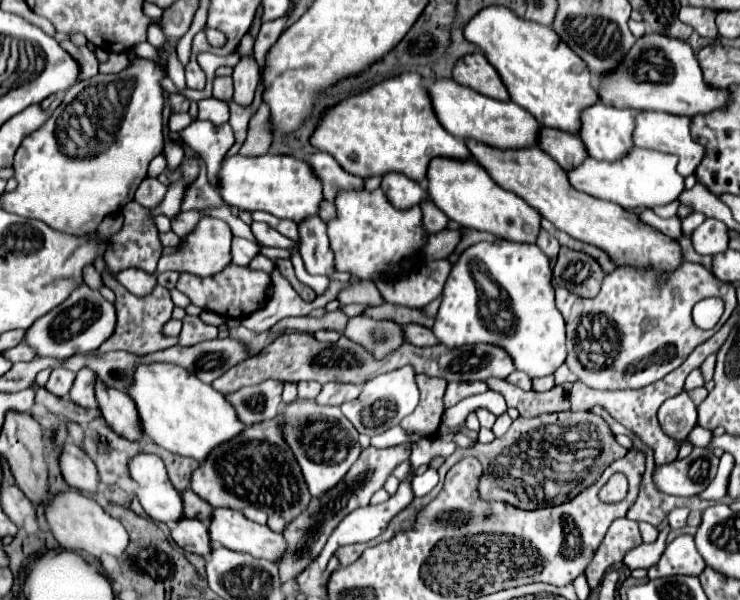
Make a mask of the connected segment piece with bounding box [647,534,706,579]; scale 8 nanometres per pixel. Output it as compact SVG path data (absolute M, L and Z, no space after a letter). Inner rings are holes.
M688 534L678 536L674 542L670 542L662 554L662 558L648 569L648 578L666 578L676 574L686 576L700 576L706 568L704 558L694 546L694 538Z

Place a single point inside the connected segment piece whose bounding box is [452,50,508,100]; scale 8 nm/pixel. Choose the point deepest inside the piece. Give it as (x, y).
(473, 70)

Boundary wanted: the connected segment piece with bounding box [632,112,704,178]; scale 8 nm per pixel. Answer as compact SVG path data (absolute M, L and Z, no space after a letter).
M640 112L636 116L636 126L632 132L634 146L640 148L652 148L664 154L676 154L678 156L678 172L680 176L690 176L700 160L704 158L704 146L694 142L690 138L690 118L688 116L672 116L668 112Z

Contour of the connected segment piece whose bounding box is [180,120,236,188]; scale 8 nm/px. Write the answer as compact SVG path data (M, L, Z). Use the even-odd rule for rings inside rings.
M196 120L180 134L182 134L184 142L204 158L206 170L208 170L208 180L212 186L217 188L218 168L220 168L226 152L236 142L230 124L222 124L216 128L212 122Z

